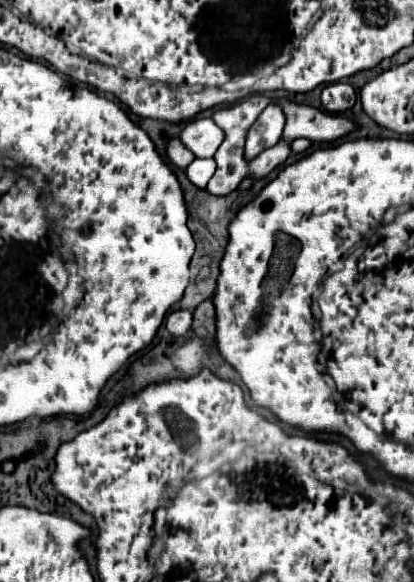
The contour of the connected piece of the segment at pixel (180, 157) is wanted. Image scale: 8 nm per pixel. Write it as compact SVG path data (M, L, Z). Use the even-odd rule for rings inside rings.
M178 136L166 138L166 158L173 165L185 169L194 159L194 154L178 140Z

